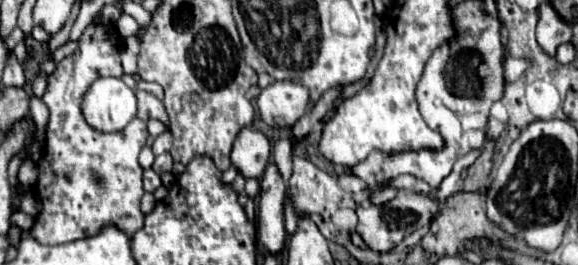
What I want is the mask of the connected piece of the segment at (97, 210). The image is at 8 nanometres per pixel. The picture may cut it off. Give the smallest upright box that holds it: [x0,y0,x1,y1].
[31,16,147,246]

